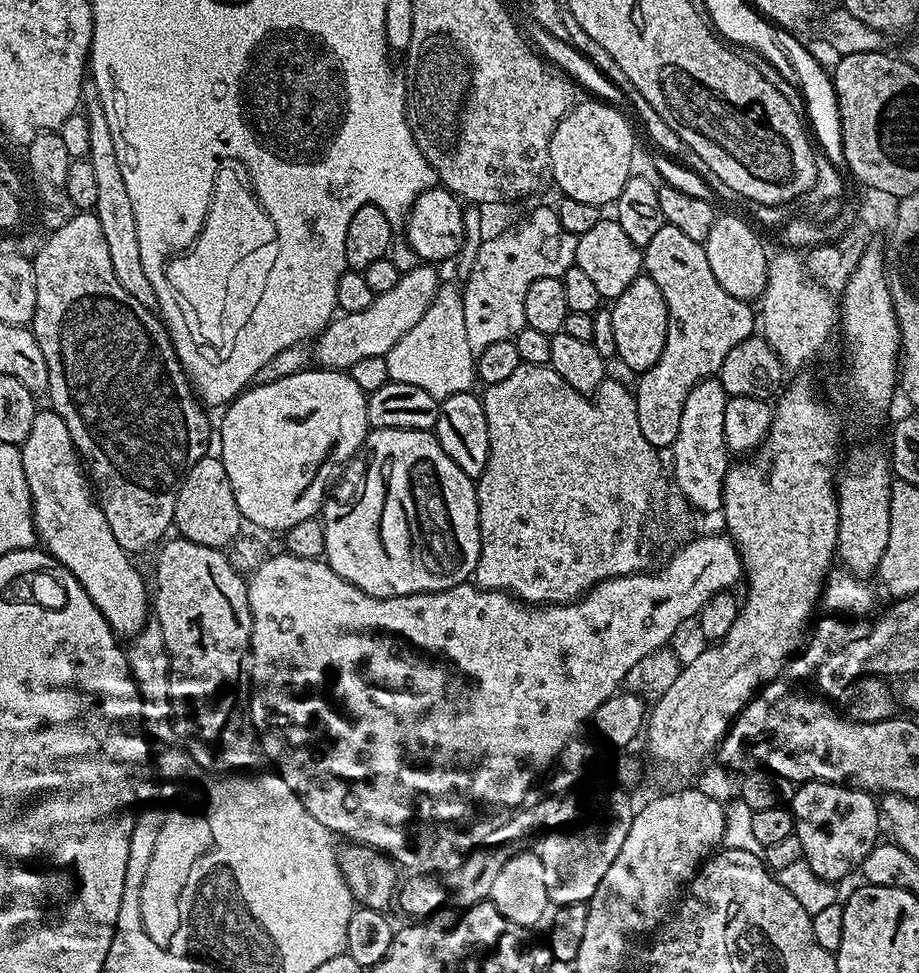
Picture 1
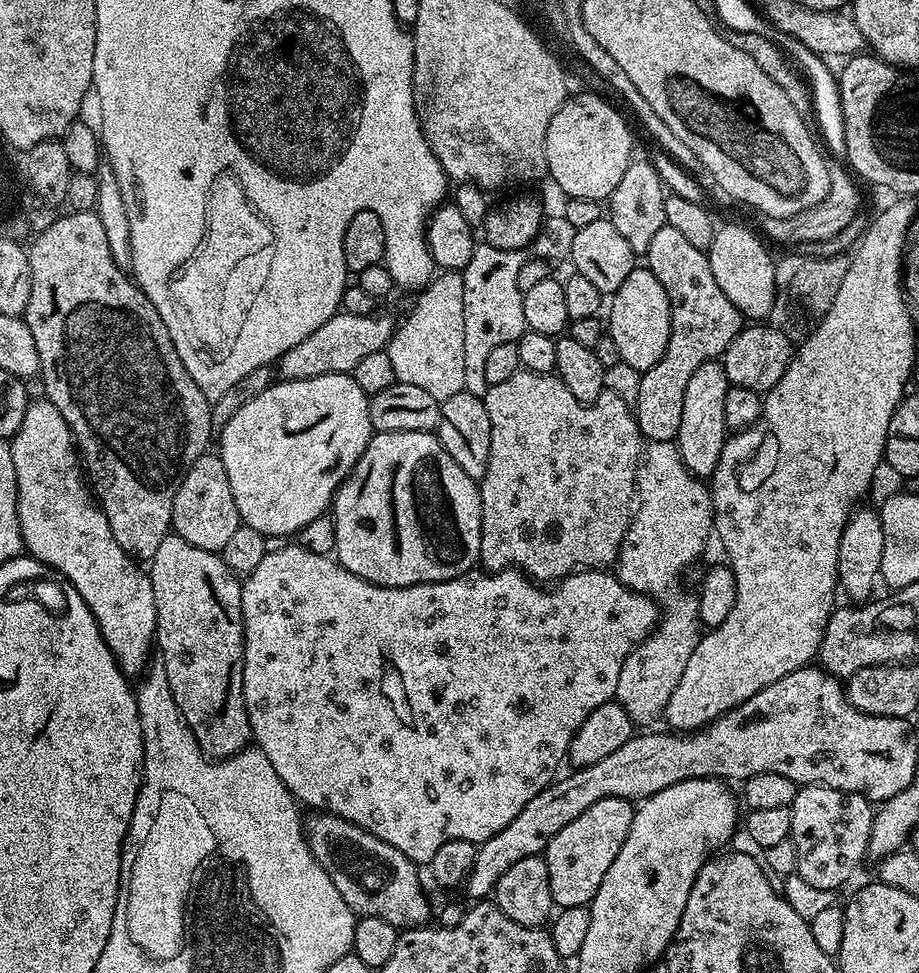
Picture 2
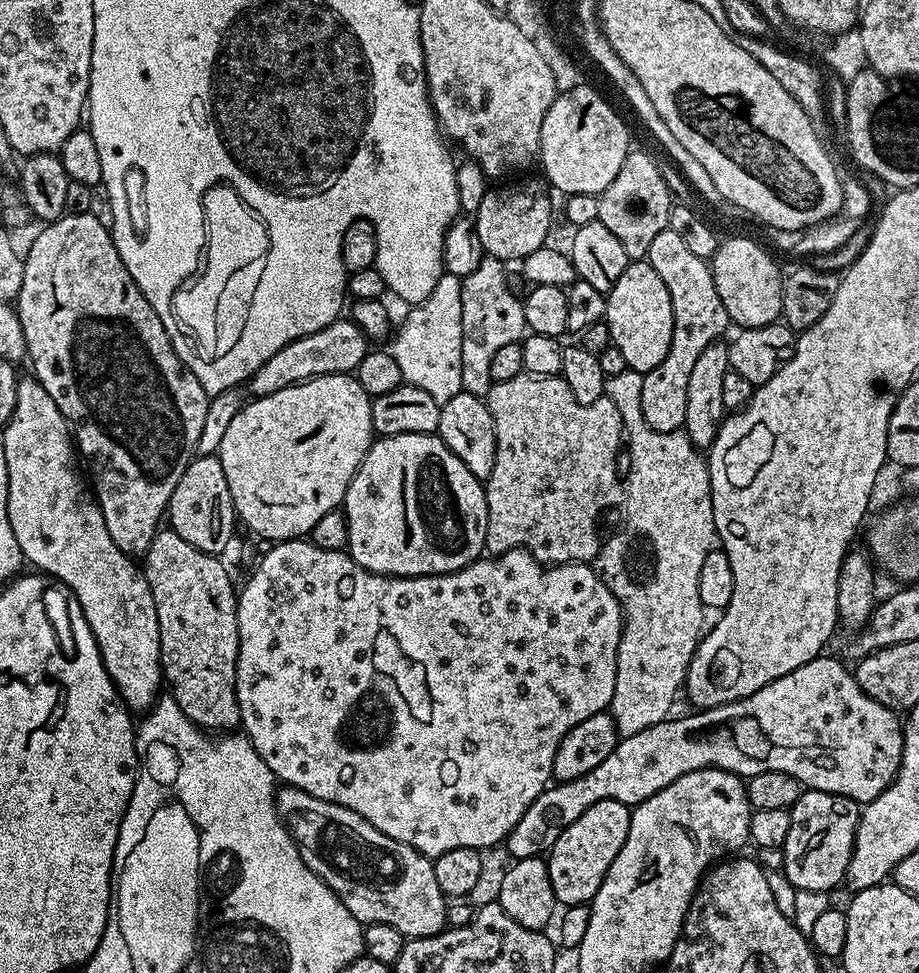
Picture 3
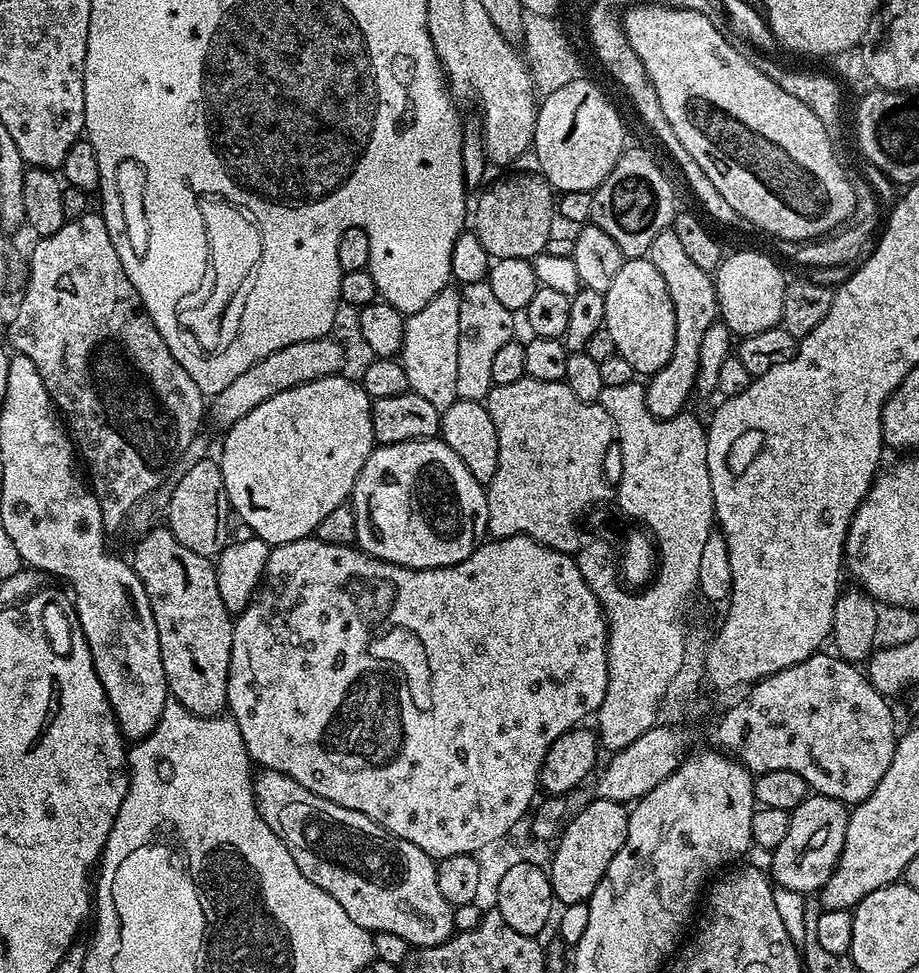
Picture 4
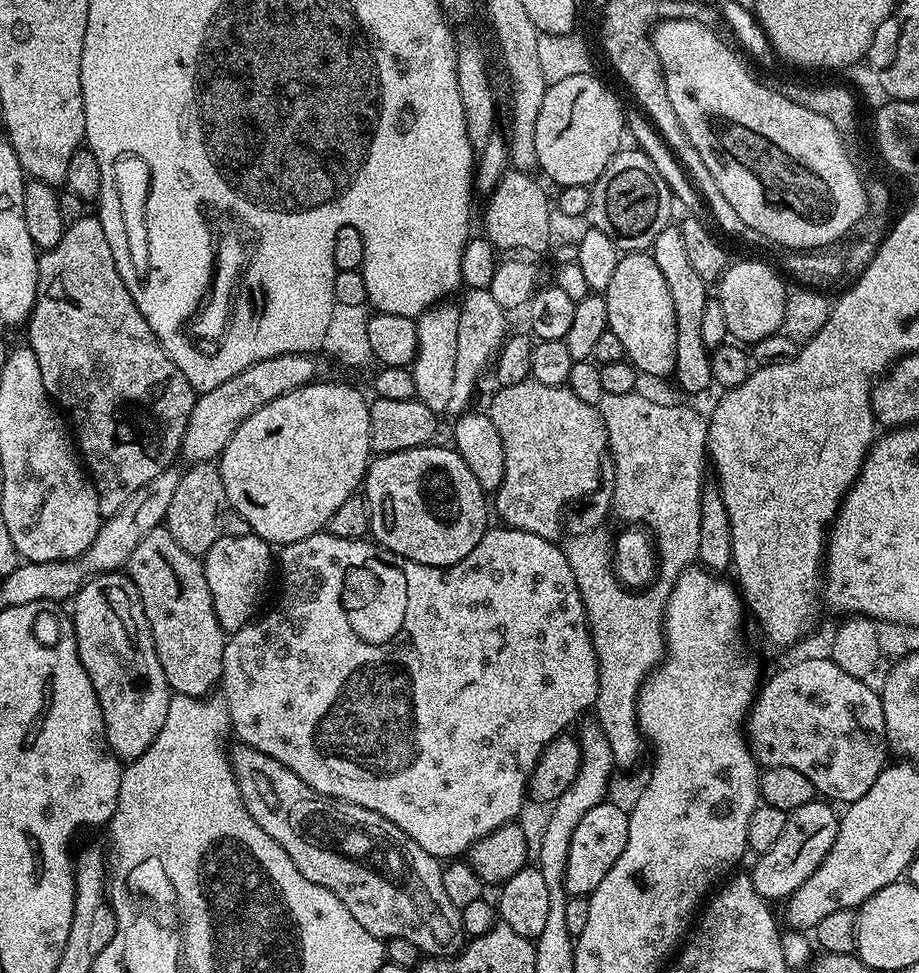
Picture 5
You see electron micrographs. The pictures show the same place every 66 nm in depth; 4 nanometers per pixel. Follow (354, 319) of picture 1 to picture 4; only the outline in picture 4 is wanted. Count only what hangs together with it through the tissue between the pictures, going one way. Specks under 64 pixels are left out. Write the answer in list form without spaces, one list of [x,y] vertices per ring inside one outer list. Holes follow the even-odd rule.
[[[331,335],[323,336],[310,342],[294,342],[294,346],[282,346],[270,358],[262,358],[262,362],[254,362],[250,370],[234,378],[226,390],[211,397],[210,416],[216,419],[220,430],[227,430],[234,422],[246,418],[254,406],[262,406],[266,398],[274,398],[274,394],[282,394],[282,390],[290,390],[294,386],[302,386],[306,382],[321,380],[327,376],[335,376],[344,364],[344,348]]]

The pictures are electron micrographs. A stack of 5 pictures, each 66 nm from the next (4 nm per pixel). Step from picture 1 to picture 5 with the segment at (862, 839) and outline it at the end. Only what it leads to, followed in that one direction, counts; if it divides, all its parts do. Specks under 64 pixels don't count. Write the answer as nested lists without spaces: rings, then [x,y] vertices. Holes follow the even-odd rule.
[[[817,798],[788,813],[786,827],[782,829],[778,842],[774,842],[770,850],[759,853],[757,860],[760,861],[750,869],[754,890],[758,890],[762,899],[769,902],[787,901],[794,890],[798,890],[798,886],[802,886],[810,878],[810,874],[814,874],[818,866],[822,866],[826,854],[830,854],[830,846],[834,846],[840,825],[838,812],[831,807],[835,808],[831,803]]]

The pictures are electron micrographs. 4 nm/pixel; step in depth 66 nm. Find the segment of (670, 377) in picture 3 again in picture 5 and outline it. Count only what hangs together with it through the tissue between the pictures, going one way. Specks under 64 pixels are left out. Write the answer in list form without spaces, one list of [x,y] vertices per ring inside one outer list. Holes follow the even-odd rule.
[[[669,226],[654,238],[650,255],[658,262],[666,286],[670,286],[670,298],[674,298],[674,318],[676,319],[676,371],[674,380],[680,383],[684,392],[700,392],[712,384],[710,370],[710,349],[702,342],[702,314],[706,311],[706,302],[710,299],[709,285],[698,278],[696,271],[686,258],[686,249],[682,242],[679,227]]]

